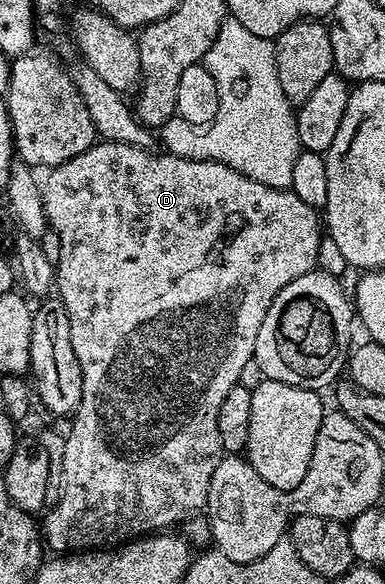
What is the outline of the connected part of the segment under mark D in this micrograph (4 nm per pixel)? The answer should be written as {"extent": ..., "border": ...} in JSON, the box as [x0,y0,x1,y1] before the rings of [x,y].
{"extent":[40,140,324,552],"border":[[[102,140],[93,146],[89,146],[84,152],[80,152],[80,156],[76,156],[64,164],[53,167],[47,173],[50,175],[47,176],[46,182],[44,178],[44,181],[41,183],[43,211],[46,213],[49,229],[58,233],[62,241],[62,263],[60,265],[60,288],[62,284],[60,297],[62,304],[70,312],[75,312],[74,310],[94,310],[94,318],[77,318],[77,316],[74,316],[70,320],[72,352],[76,352],[76,360],[80,360],[80,368],[82,369],[82,399],[80,400],[78,409],[72,415],[72,421],[74,423],[70,426],[70,434],[67,433],[65,435],[66,443],[64,444],[61,494],[58,496],[57,503],[51,505],[45,511],[45,514],[47,513],[46,519],[41,519],[40,522],[40,529],[45,545],[49,549],[51,546],[54,552],[85,552],[91,548],[105,547],[107,544],[122,544],[127,540],[137,540],[143,536],[153,535],[155,532],[165,531],[167,528],[173,527],[170,526],[173,522],[180,521],[179,523],[181,523],[183,520],[197,515],[205,507],[206,501],[208,500],[212,472],[216,471],[216,466],[220,464],[224,455],[222,445],[220,444],[220,428],[218,427],[220,404],[224,404],[224,396],[228,396],[228,392],[234,386],[238,385],[240,372],[244,369],[244,364],[248,364],[248,360],[254,357],[256,336],[260,332],[260,324],[264,324],[264,316],[268,316],[268,308],[272,308],[272,300],[276,300],[280,288],[292,284],[292,280],[296,280],[296,276],[304,276],[304,272],[315,269],[319,265],[318,253],[322,250],[322,238],[324,242],[324,226],[320,221],[319,211],[317,214],[317,209],[314,206],[304,204],[304,200],[300,200],[300,196],[296,196],[293,190],[277,190],[268,184],[260,184],[256,180],[252,180],[248,176],[244,176],[240,172],[236,172],[219,162],[196,160],[195,158],[178,158],[174,154],[167,154],[165,152],[159,152],[159,154],[150,153],[154,152],[141,146]]]}

